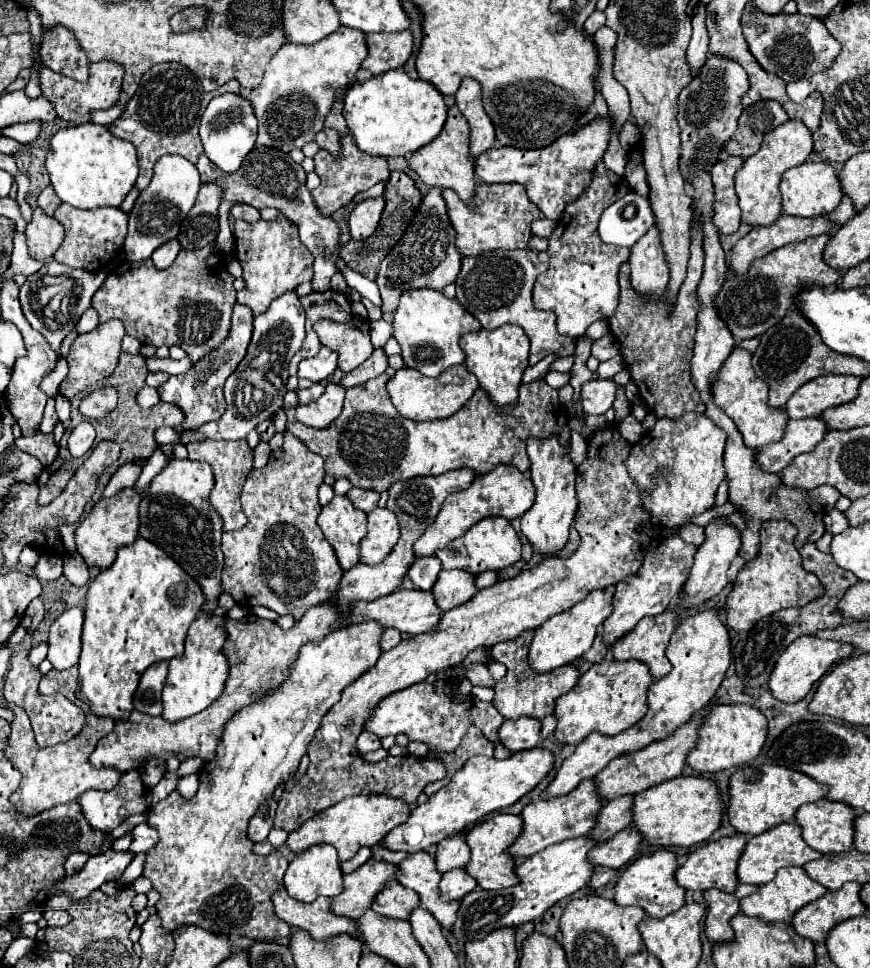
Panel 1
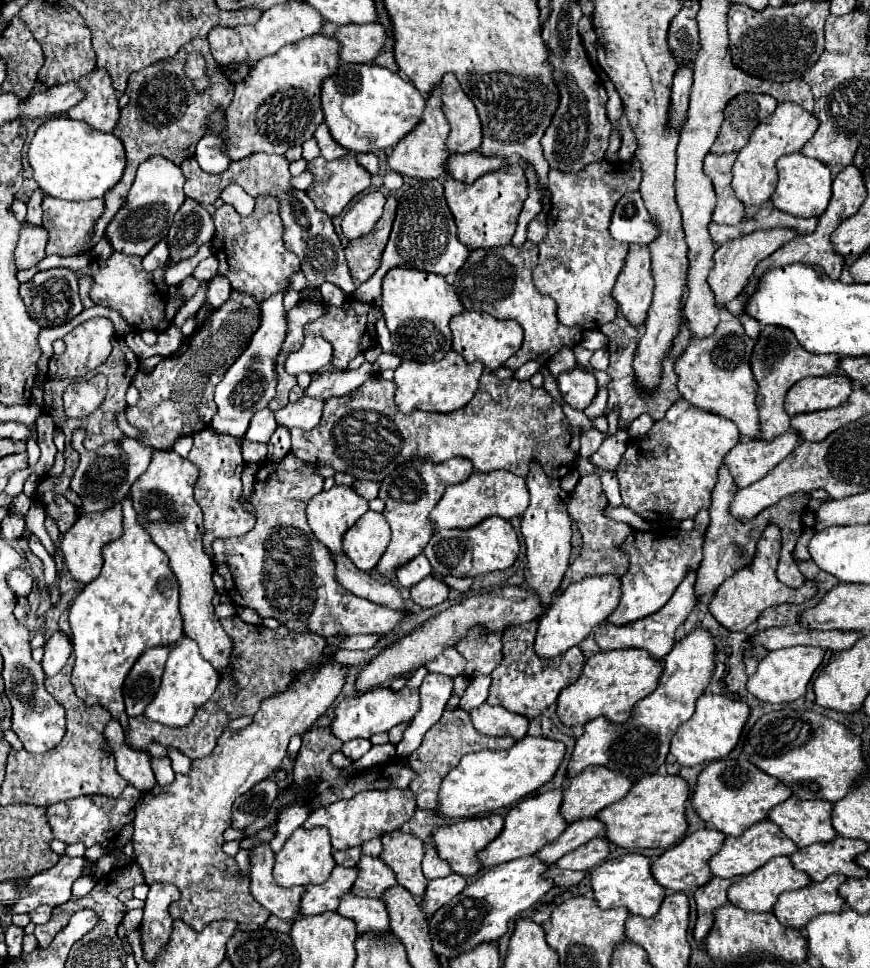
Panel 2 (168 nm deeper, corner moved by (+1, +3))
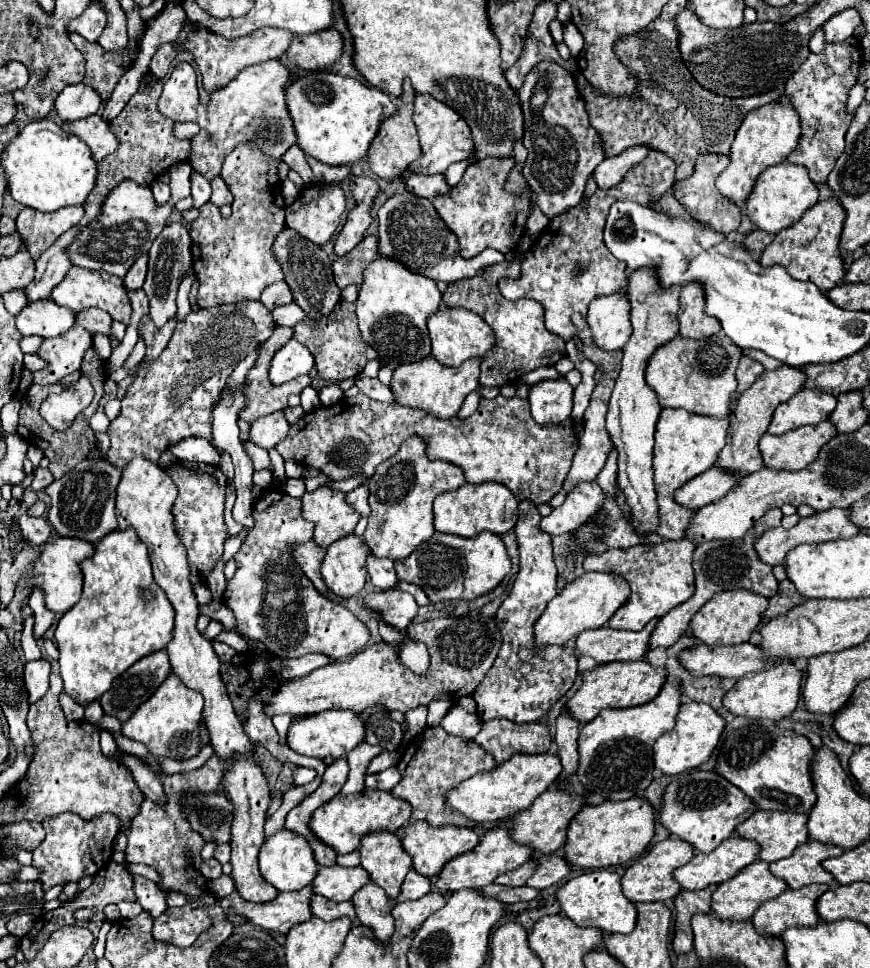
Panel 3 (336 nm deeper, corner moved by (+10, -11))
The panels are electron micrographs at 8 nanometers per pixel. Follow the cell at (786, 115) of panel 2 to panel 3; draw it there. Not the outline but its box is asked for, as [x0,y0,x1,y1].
[716,104,800,208]

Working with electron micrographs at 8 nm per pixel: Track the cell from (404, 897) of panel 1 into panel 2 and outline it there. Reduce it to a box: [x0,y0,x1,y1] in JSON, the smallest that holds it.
[351,856,395,898]

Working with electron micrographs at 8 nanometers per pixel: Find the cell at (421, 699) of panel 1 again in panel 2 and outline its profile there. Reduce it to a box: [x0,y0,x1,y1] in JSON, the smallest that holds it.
[329,688,419,742]

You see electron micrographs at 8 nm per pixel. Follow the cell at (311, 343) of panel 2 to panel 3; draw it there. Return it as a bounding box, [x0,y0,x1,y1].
[270,338,314,386]

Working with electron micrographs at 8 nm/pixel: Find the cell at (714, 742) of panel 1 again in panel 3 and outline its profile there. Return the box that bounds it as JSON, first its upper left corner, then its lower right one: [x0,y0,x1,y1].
[654,702,726,776]

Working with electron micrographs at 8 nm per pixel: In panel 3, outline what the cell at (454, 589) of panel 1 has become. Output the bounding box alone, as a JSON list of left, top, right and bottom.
[364,590,418,628]

